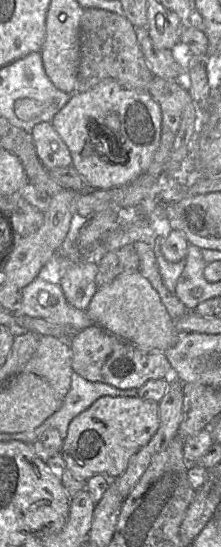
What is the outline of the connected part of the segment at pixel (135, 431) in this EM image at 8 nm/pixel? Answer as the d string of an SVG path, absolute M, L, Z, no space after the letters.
M104 395L71 420L60 453L69 471L79 480L87 482L97 474L117 478L158 427L159 402L138 396Z

